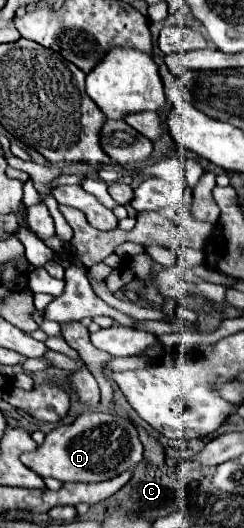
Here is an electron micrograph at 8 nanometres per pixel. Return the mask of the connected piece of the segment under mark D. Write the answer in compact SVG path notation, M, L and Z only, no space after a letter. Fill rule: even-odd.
M84 411L78 415L78 419L72 425L60 425L54 431L50 431L44 437L44 443L26 455L20 455L20 461L26 467L30 467L34 473L38 473L40 477L52 477L62 483L66 483L66 481L92 483L92 481L112 479L112 477L120 475L122 471L138 465L142 461L142 453L144 453L144 447L140 443L138 429L128 419L124 419L120 415L104 413L104 411Z

